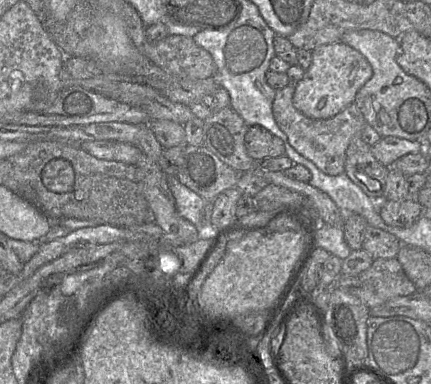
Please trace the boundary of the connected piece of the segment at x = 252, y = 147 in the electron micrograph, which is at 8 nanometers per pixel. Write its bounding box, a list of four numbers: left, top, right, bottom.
[245,125,286,162]

